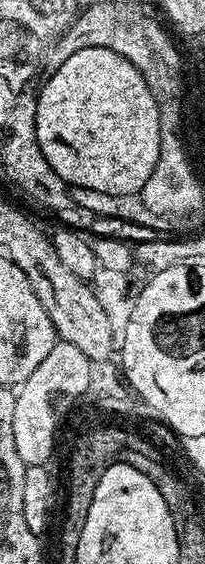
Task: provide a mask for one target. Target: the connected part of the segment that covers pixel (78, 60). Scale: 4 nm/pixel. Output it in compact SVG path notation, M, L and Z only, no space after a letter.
M84 47L68 55L68 59L64 59L64 63L60 63L60 67L53 70L49 76L46 82L41 82L38 91L36 135L40 151L44 151L44 159L48 159L52 171L56 171L56 175L60 175L60 179L70 187L91 188L92 191L102 191L109 195L141 194L144 183L148 183L156 167L156 159L160 159L160 111L144 75L140 75L140 71L136 71L136 67L132 67L132 63L124 59L124 55L116 55L116 51L104 47Z

